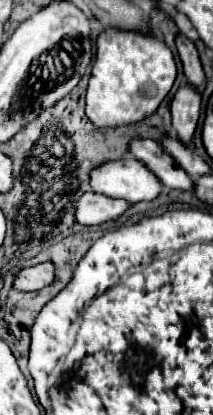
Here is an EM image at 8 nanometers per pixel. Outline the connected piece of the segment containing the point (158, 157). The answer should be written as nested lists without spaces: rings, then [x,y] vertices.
[[[138,139],[130,143],[130,153],[138,161],[146,163],[146,167],[150,167],[168,189],[180,189],[180,191],[194,189],[192,177],[186,175],[186,171],[182,171],[182,167],[156,141]]]

